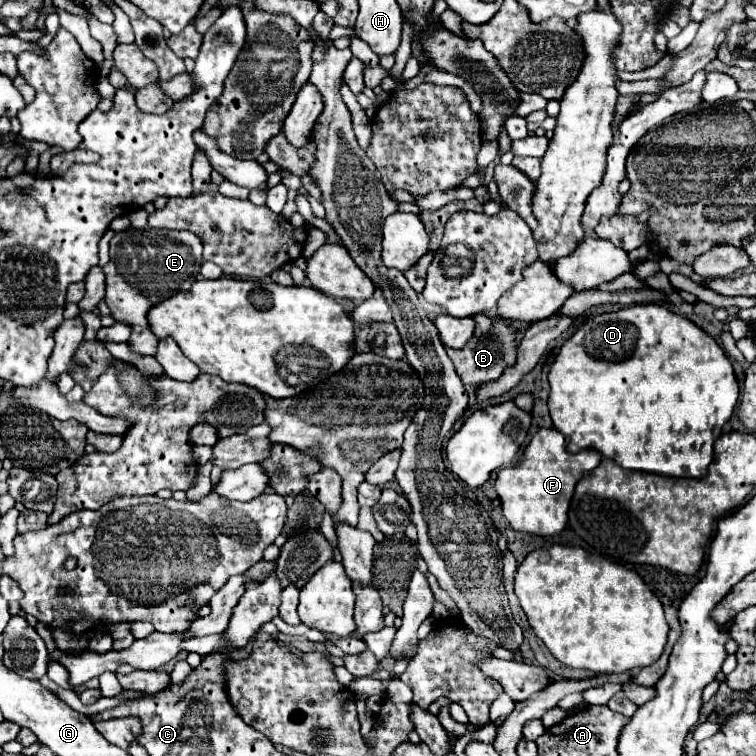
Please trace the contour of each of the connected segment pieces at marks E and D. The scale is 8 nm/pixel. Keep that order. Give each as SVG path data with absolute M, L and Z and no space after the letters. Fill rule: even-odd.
M125 229L115 233L111 239L109 263L103 267L107 277L107 293L105 303L113 313L115 321L129 323L133 327L131 333L131 349L143 355L155 355L157 351L157 337L153 333L139 333L139 325L147 325L147 313L153 307L151 295L173 295L177 291L191 289L193 281L199 277L199 265L203 263L201 257L203 245L199 237L189 231L171 231L171 229ZM143 245L147 245L147 253L143 255Z
M653 303L633 305L633 307L625 307L625 309L619 309L613 313L603 313L603 315L597 315L595 319L589 319L559 349L559 353L551 365L551 371L549 371L549 385L551 385L551 393L549 393L547 405L549 405L551 419L553 419L553 427L567 437L567 441L569 441L567 449L571 453L577 453L581 449L597 449L603 457L613 459L623 469L647 471L647 473L657 473L657 475L667 475L667 477L697 477L697 479L707 475L707 467L713 461L713 443L721 435L723 425L729 421L729 417L737 405L737 397L739 397L739 385L737 385L737 379L733 373L733 365L727 359L725 351L695 323L691 323L683 315L677 315L677 313L673 313L661 305L653 305Z

